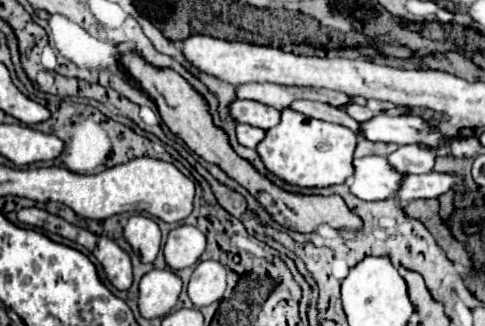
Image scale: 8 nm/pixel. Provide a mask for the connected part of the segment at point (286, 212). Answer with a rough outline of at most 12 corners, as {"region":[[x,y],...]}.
{"region":[[136,53],[122,65],[198,157],[288,231],[358,231],[338,195],[296,195],[238,157],[206,99]]}

